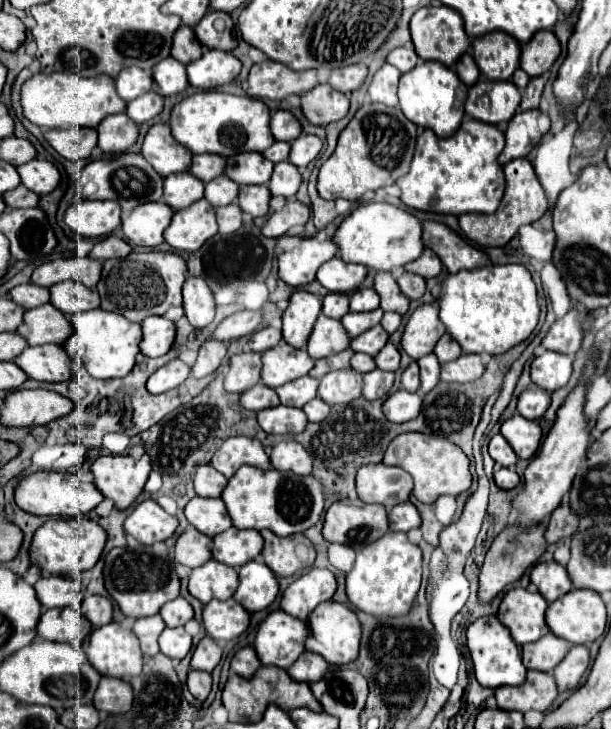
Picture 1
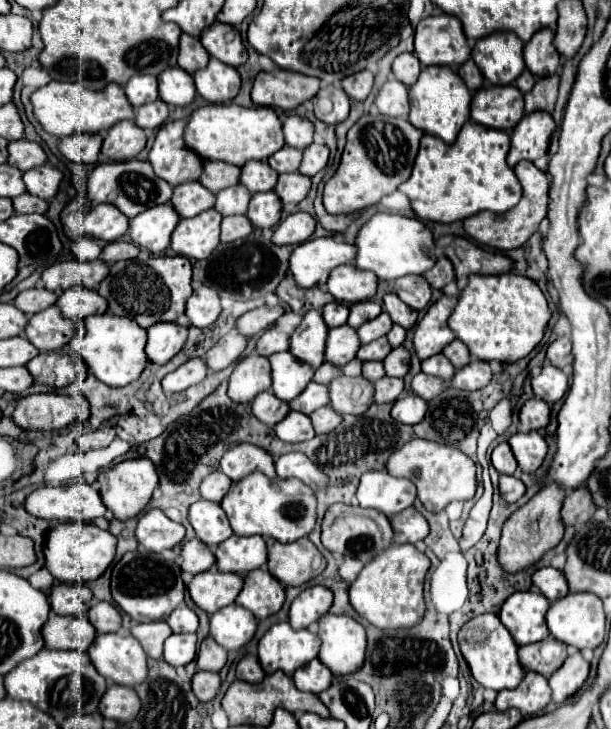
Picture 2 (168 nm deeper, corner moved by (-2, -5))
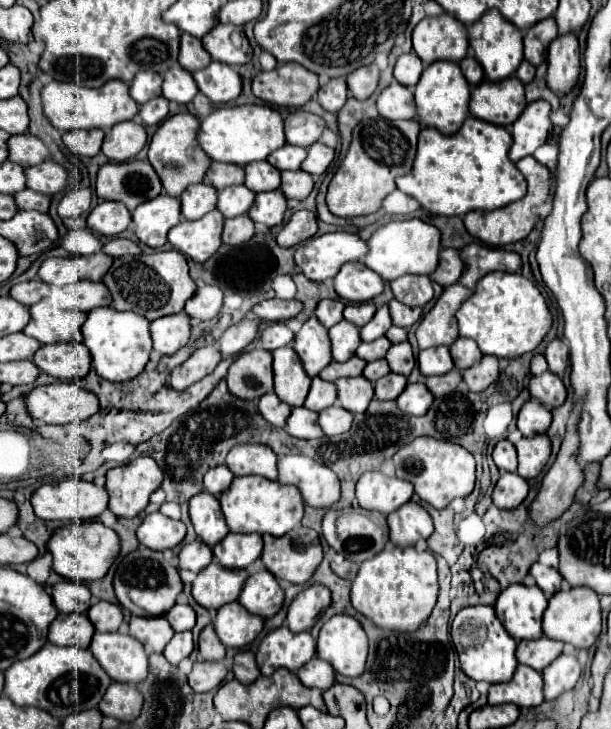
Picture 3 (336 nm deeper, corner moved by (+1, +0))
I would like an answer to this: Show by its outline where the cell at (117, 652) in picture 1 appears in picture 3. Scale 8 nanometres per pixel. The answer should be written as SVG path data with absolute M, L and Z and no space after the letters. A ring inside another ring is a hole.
M94 633L92 655L100 667L120 683L140 683L148 675L148 655L144 645L130 635L122 633Z

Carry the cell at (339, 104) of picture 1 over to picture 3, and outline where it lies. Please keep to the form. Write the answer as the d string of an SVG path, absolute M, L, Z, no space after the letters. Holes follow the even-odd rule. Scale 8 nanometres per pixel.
M330 79L320 91L318 91L318 103L332 113L338 113L342 105L346 103L348 91L346 91L346 81L344 79Z

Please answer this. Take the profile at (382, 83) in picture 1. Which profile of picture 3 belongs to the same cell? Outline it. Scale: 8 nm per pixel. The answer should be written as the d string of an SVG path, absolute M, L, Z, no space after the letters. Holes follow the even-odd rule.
M392 81L378 97L376 101L378 113L384 119L396 121L396 119L416 119L416 103L414 95L408 87L400 85L398 81Z

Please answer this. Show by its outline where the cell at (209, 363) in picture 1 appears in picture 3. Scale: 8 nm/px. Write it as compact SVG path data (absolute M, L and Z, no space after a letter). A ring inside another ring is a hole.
M246 317L240 323L226 329L222 339L216 343L222 357L230 359L230 357L236 357L238 353L242 353L246 349L246 345L252 343L252 339L256 337L258 327L260 327L260 319L248 319Z

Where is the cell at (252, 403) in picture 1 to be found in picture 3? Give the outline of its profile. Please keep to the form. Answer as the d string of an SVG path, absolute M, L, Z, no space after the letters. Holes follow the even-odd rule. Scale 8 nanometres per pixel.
M266 393L258 399L258 409L266 421L270 421L276 427L284 427L286 419L290 417L292 407L282 403L276 393Z

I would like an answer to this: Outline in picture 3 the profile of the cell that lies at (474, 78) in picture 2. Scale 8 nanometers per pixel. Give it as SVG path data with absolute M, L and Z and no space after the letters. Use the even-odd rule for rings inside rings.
M472 55L460 61L460 69L470 85L478 85L480 81L484 81L484 69L480 69L480 63Z

